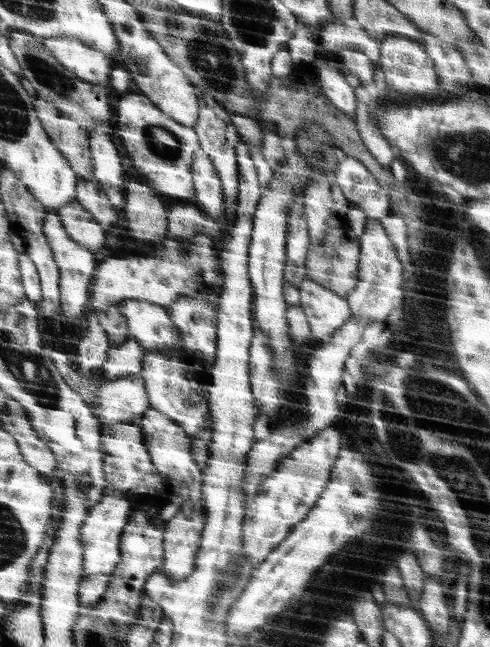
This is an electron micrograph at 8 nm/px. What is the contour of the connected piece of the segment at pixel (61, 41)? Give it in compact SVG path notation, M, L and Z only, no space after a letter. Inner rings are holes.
M60 36L60 38L46 38L44 42L48 50L52 50L56 58L64 62L64 66L68 66L86 82L104 86L110 80L110 66L112 66L110 60L102 52L80 42L80 38Z

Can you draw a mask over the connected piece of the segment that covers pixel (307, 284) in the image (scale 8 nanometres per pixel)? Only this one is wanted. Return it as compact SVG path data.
M310 278L297 286L300 295L299 306L305 312L310 327L312 343L325 343L333 336L338 326L350 319L349 302L335 291Z

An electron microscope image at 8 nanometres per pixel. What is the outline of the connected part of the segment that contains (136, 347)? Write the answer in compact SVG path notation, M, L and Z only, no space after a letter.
M128 336L124 344L114 345L107 350L107 361L103 364L102 373L106 380L134 377L143 372L143 361L146 349Z

